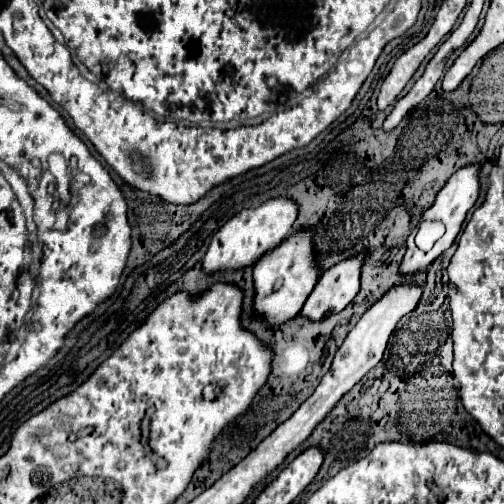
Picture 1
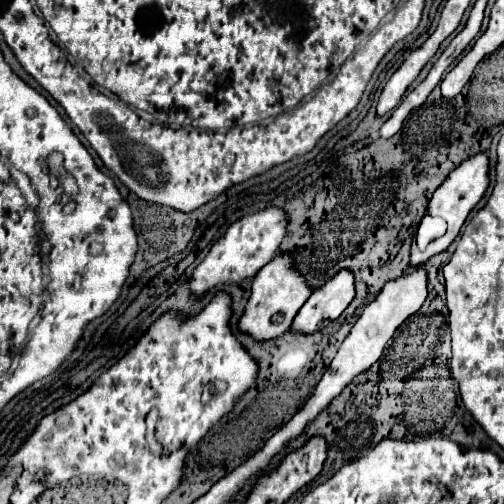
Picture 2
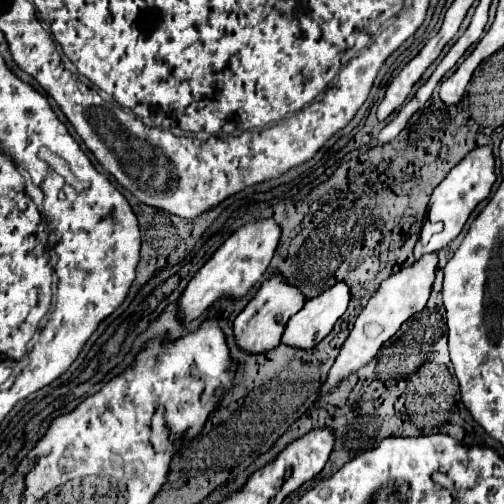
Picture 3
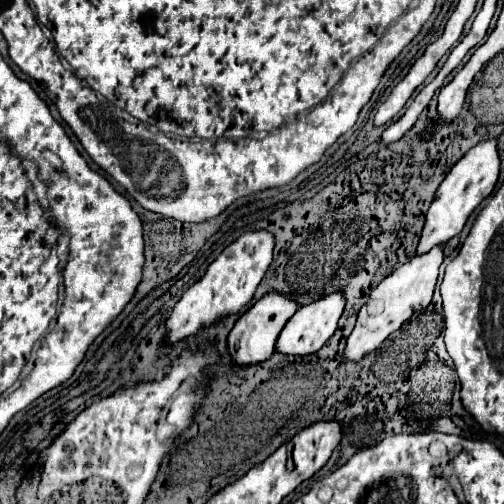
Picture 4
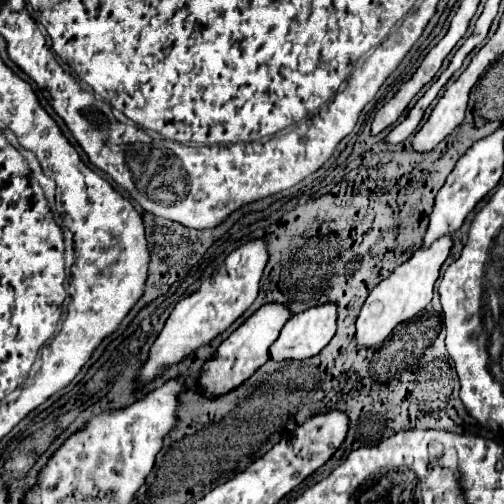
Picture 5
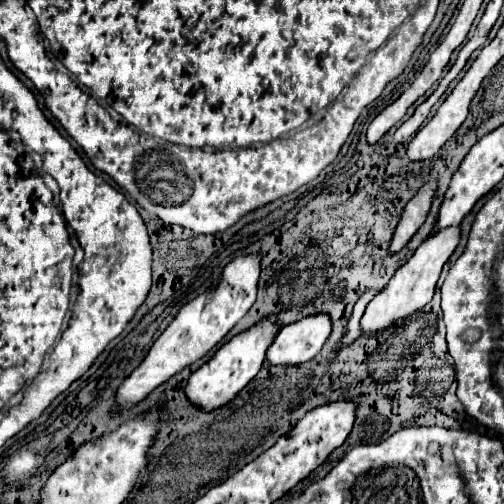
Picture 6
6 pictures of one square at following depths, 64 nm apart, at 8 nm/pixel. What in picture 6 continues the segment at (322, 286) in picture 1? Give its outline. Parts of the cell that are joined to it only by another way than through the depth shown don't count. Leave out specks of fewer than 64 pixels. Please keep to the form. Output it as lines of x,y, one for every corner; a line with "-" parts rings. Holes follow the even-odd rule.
326,314
308,316
294,324
284,326
270,344
266,358
270,364
302,364
312,360
320,348
324,346
326,338
330,336
332,324

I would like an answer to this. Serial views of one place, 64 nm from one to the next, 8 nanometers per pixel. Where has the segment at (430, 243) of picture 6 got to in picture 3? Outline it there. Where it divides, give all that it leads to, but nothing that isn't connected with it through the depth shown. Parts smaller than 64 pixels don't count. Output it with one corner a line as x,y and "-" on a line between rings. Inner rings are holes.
432,252
428,256
422,256
420,260
416,260
414,264
402,268
400,272
392,274
388,280
384,280
378,290
372,294
372,298
368,300
368,304
362,308
360,316
356,318
354,322
354,328
350,332
350,336
346,338
330,374
328,374
328,380
326,384
322,386
322,394
332,390
342,378
346,378
350,372
358,370
360,366
368,364
376,352
380,350
380,346
392,338
400,326
410,318
414,316
416,312
424,310
428,298
430,298
430,290
432,290
432,284
434,284
434,272
436,272
436,266
438,266
438,254

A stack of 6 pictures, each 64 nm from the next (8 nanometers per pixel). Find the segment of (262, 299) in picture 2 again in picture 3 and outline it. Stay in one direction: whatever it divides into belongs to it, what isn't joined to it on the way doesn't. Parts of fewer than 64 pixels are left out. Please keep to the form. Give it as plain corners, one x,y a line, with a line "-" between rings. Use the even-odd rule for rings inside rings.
272,276
270,280
266,280
260,286
258,294
248,302
248,306
236,316
236,320
234,320
236,346
246,354
270,352
272,348
276,348
280,344
282,332
284,332
290,316
294,316
302,306
304,306
304,298
302,298
300,290
286,284
284,280
280,280
280,276

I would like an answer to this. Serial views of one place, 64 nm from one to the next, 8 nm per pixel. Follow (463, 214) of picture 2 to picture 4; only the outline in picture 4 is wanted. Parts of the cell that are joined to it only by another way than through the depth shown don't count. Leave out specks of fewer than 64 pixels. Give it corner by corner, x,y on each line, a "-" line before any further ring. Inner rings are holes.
484,140
480,144
476,144
474,148
470,148
454,166
452,170
446,174
444,182
440,184
440,188
436,190
436,196
430,204
430,210
426,214
426,224
424,224
424,232
418,244
418,252
428,252
432,246
436,244
446,244
452,236
456,236
468,216
472,214
472,210
486,198
492,194
496,182
500,176
500,154
498,154
498,140

